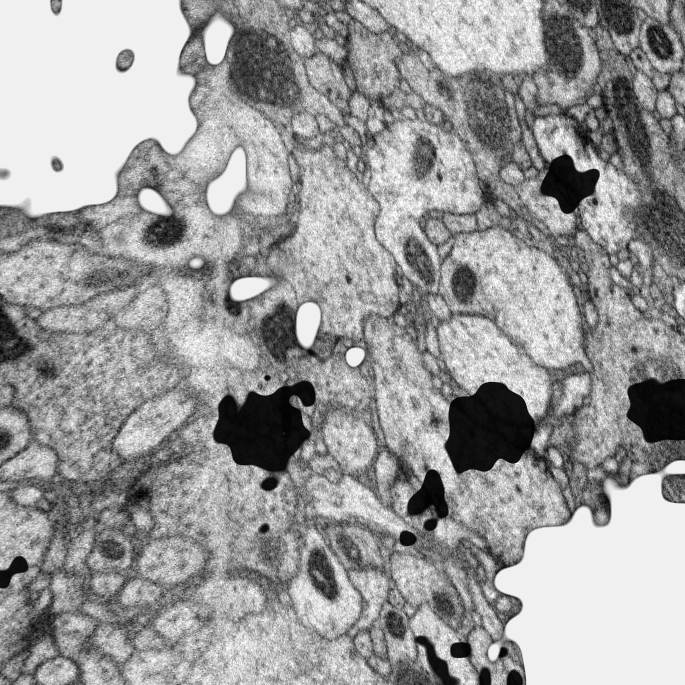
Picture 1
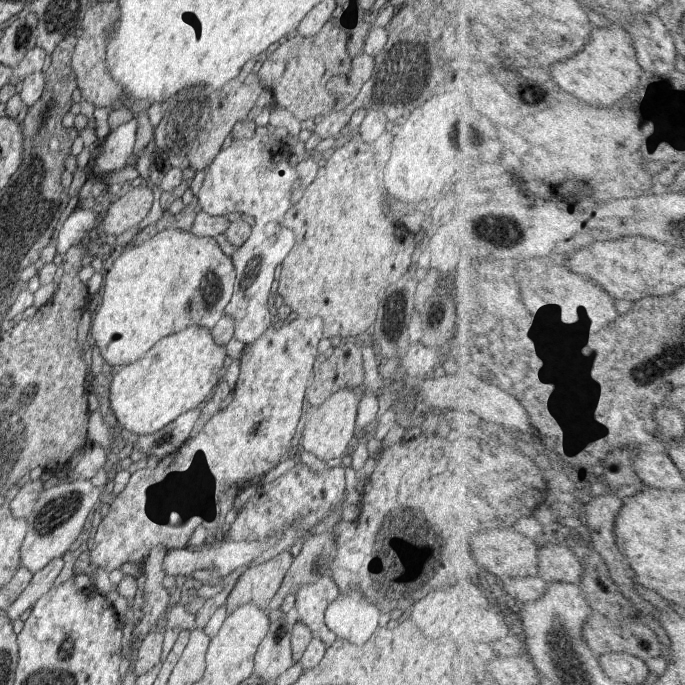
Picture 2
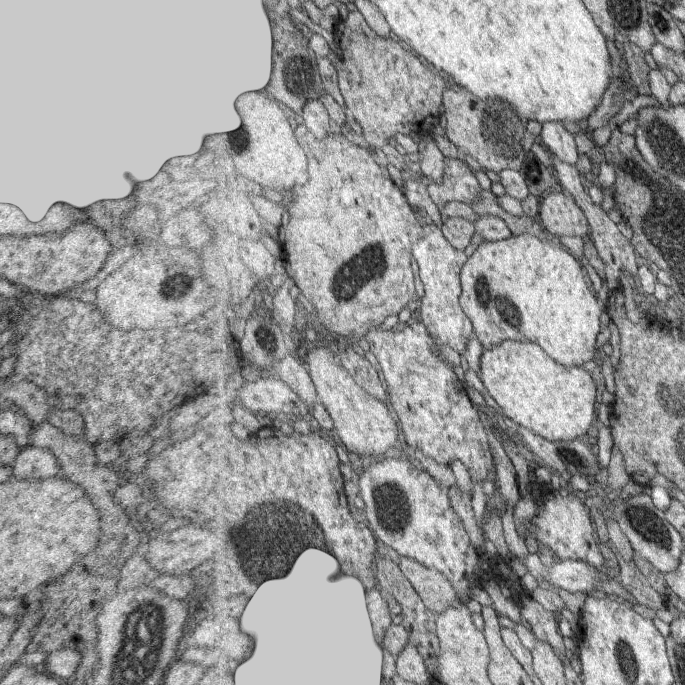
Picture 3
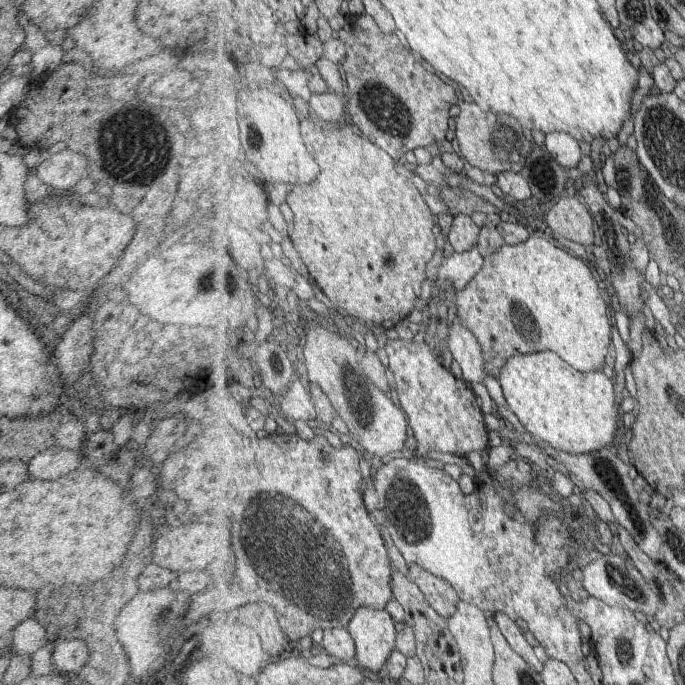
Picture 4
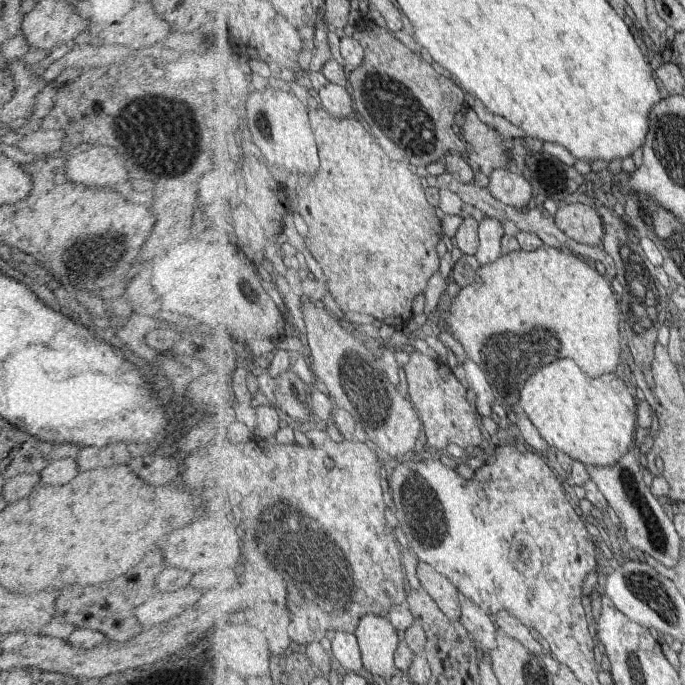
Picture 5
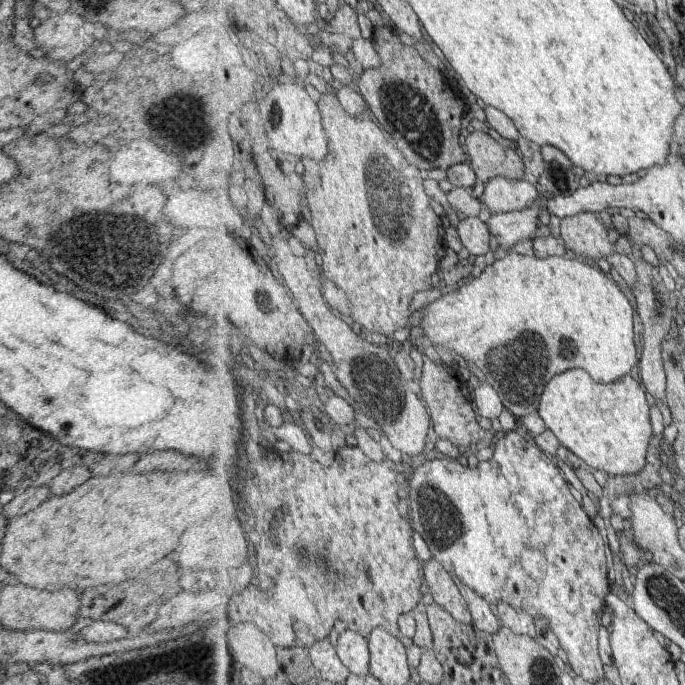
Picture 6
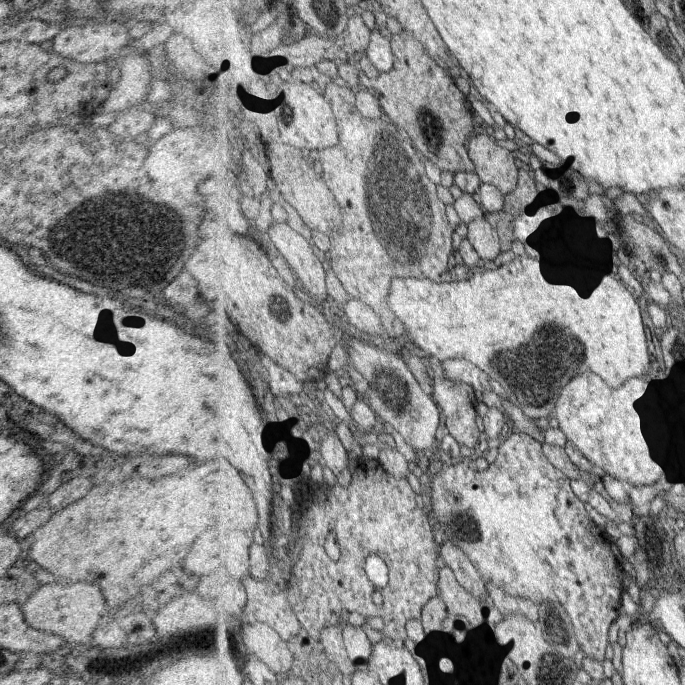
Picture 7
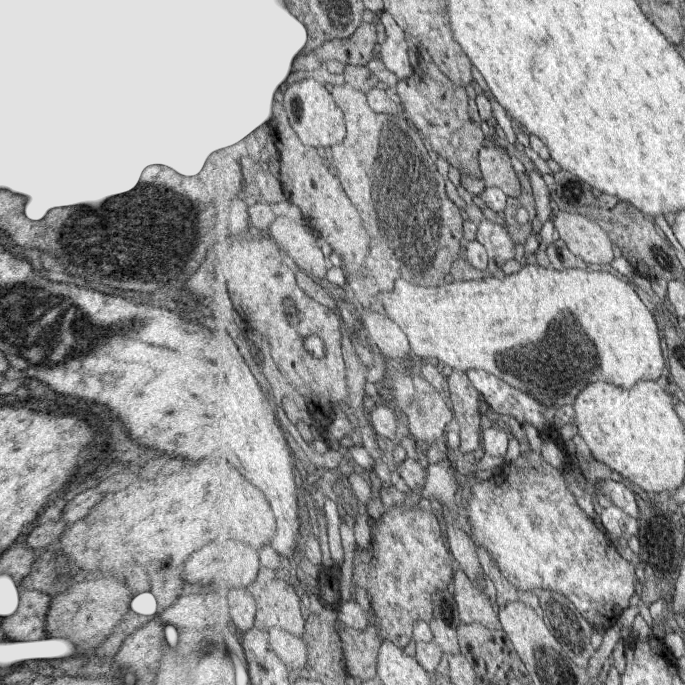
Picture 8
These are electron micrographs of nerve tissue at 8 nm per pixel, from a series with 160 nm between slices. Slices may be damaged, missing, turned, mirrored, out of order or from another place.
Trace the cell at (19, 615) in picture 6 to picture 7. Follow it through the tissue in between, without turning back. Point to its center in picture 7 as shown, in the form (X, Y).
(72, 611)

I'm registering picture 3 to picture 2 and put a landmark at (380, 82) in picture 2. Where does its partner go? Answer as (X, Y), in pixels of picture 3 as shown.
(304, 82)

